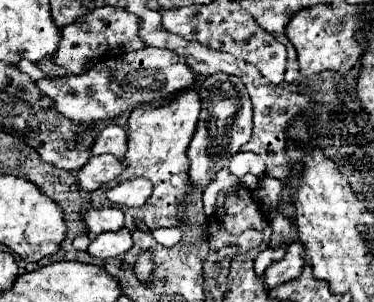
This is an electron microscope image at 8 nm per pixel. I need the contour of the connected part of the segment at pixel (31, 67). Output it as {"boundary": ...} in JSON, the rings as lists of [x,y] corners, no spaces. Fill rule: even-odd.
{"boundary":[[[23,59],[17,67],[19,67],[19,71],[25,71],[25,73],[35,81],[35,83],[41,81],[41,79],[47,79],[47,77],[55,77],[55,75],[45,75],[45,73],[35,65],[35,63],[25,63],[25,59]]]}

